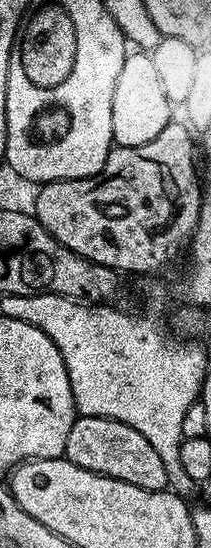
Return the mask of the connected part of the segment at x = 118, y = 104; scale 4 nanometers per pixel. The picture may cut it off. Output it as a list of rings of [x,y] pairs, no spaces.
[[[146,51],[127,52],[124,67],[120,67],[120,76],[116,79],[116,91],[112,91],[112,135],[114,145],[140,147],[152,143],[166,125],[171,124],[170,109],[172,103],[164,95],[164,86],[152,64],[150,53]]]

